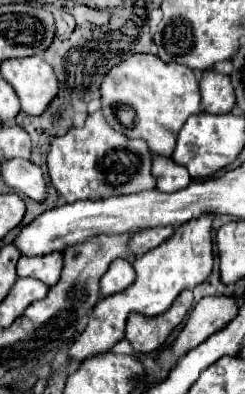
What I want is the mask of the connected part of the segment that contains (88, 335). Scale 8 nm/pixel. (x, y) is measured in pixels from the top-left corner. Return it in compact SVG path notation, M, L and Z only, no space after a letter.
M200 215L200 219L190 219L188 223L176 229L176 235L172 235L172 239L166 239L164 243L160 243L160 247L154 247L152 251L148 251L148 255L136 257L136 261L132 261L132 263L138 263L136 281L128 289L116 295L104 297L94 307L86 329L76 337L70 349L70 357L76 361L82 361L92 355L108 351L112 345L116 345L124 337L124 325L132 311L138 311L142 315L160 315L174 303L180 291L192 289L204 279L208 279L214 265L212 219L214 215Z

